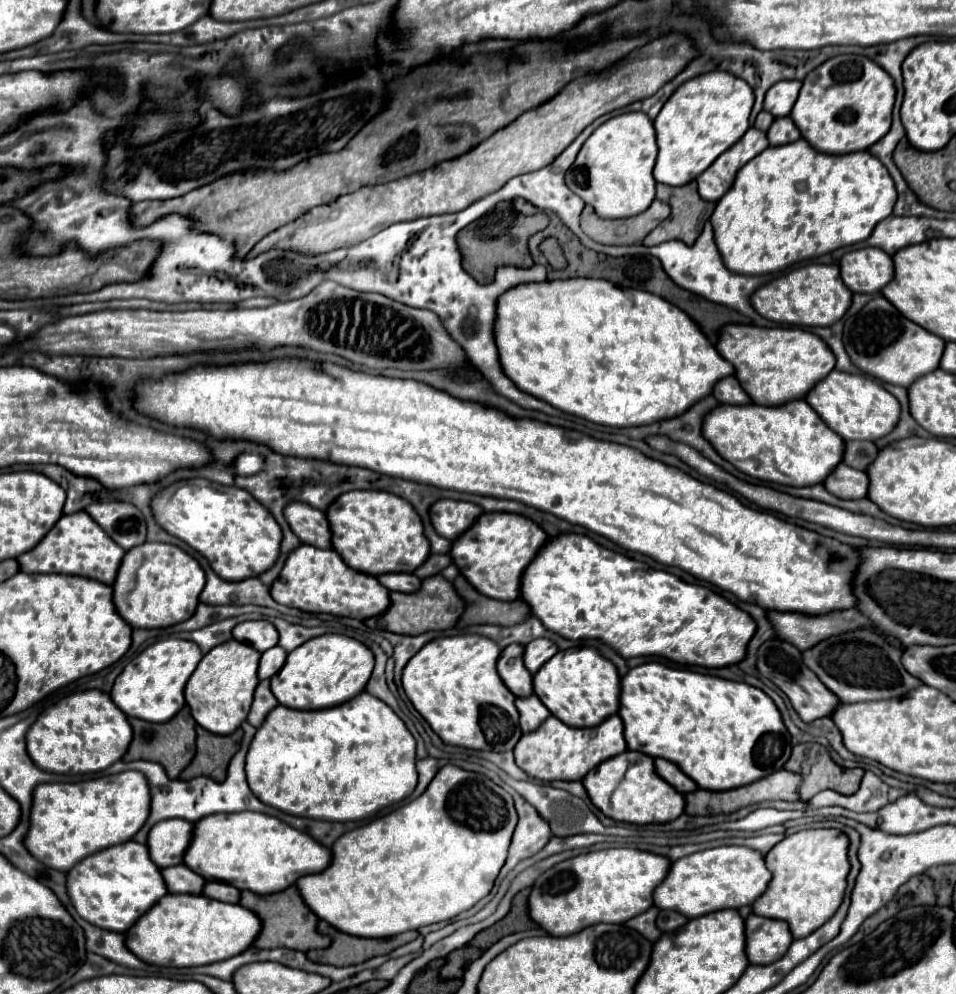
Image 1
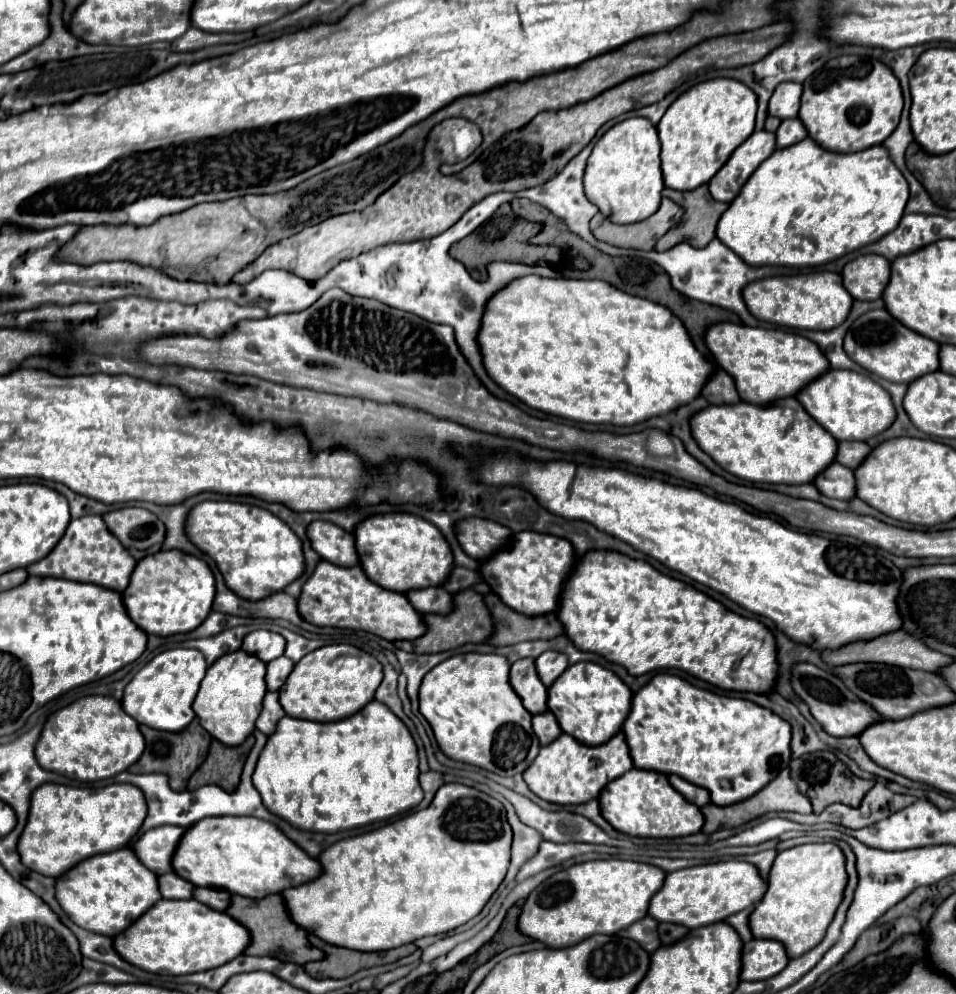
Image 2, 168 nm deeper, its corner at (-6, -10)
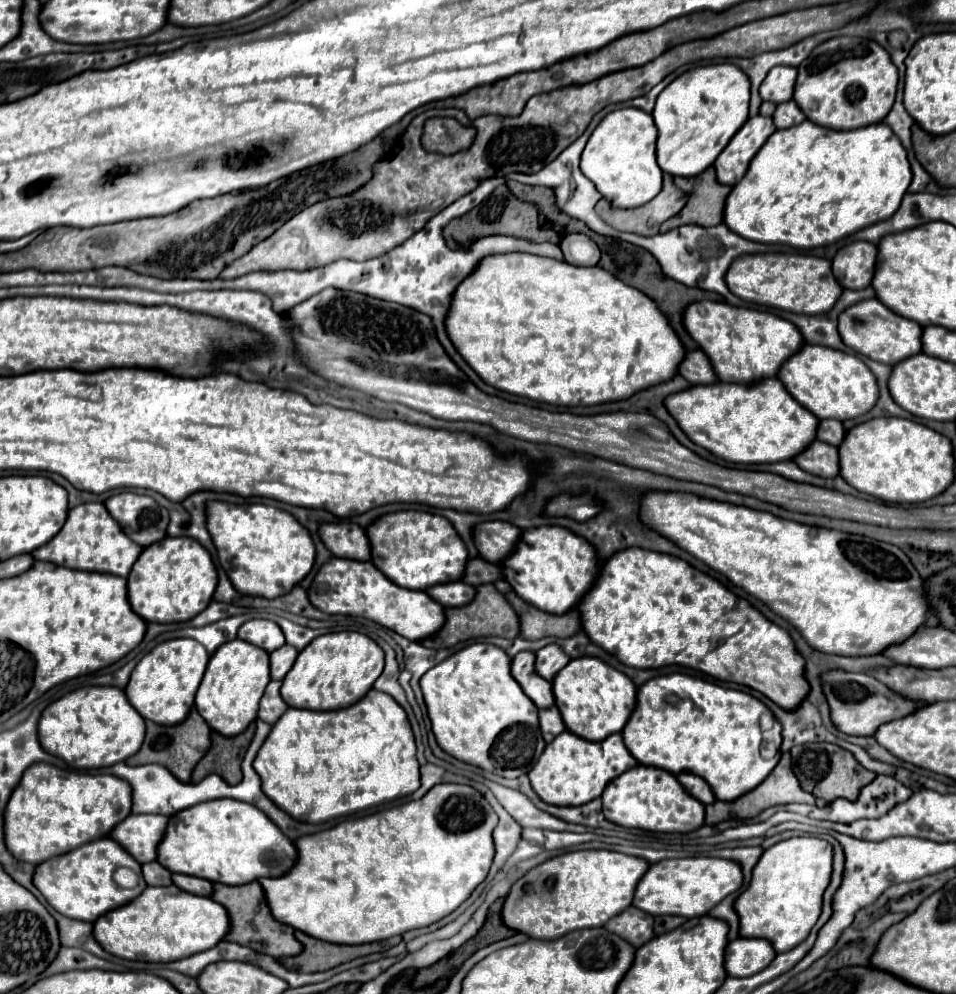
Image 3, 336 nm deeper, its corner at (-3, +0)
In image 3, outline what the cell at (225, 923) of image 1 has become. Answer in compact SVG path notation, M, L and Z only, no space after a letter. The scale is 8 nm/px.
M173 885L147 887L133 903L127 903L121 911L109 911L105 919L99 919L93 931L97 933L101 947L111 955L133 961L169 963L211 949L229 933L229 927L229 915L223 905Z

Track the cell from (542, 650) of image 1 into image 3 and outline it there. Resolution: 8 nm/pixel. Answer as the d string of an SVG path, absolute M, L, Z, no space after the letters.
M555 643L545 645L543 649L539 649L537 653L537 661L535 661L535 669L541 677L545 677L547 681L551 681L555 677L555 673L559 669L563 669L569 663L569 657L563 653L563 649Z

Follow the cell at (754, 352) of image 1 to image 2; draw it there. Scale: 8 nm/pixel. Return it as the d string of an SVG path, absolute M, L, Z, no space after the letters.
M714 323L706 329L704 341L714 361L734 379L740 399L754 405L768 405L776 399L794 397L804 385L830 367L814 341L782 329Z

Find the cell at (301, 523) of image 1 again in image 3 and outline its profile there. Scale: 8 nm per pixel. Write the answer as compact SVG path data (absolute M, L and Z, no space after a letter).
M323 523L319 527L319 537L325 543L325 547L335 557L345 559L357 559L357 561L369 561L369 539L365 535L365 529L361 529L357 523Z

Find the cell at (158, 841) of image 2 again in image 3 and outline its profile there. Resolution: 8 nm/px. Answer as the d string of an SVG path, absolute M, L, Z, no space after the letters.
M131 815L113 829L113 839L139 863L151 863L157 859L157 845L163 839L169 817L165 815Z

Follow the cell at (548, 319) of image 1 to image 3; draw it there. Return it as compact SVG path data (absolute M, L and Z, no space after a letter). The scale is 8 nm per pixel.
M509 253L509 255L497 255L493 259L485 259L485 263L481 263L477 271L473 271L469 279L465 279L465 283L461 283L457 295L453 295L453 307L449 309L447 327L449 327L449 337L453 339L453 343L457 343L457 351L461 351L463 359L477 371L477 375L485 379L485 383L519 397L527 397L539 403L561 405L561 407L591 407L591 405L629 399L639 391L671 381L677 375L677 365L681 363L681 359L685 359L685 347L681 339L677 337L667 317L657 307L657 303L649 299L645 293L625 285L623 281L619 281L617 277L613 277L609 271L601 267L575 267L565 261L545 259L537 255L533 257L533 255Z

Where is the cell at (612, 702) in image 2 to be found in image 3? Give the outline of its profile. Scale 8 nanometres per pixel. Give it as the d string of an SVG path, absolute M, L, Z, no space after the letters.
M597 657L571 659L553 679L555 705L561 711L565 727L589 741L601 741L623 729L635 707L635 693L637 689L627 675Z

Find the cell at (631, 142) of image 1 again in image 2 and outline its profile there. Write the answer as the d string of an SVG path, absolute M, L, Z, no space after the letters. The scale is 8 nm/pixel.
M630 117L608 129L594 145L584 173L584 191L612 223L636 223L660 207L662 199L660 141L656 127L644 117Z

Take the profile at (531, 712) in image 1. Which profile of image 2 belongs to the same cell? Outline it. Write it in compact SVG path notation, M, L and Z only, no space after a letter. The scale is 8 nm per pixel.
M552 711L534 715L532 725L534 725L534 733L536 733L538 739L540 739L540 745L550 745L550 743L552 743L556 737L560 737L560 733L562 733L560 723L558 723L558 719L554 717Z

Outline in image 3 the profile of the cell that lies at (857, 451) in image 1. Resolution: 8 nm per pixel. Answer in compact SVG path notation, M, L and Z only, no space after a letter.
M827 419L827 421L821 421L819 423L819 441L825 441L829 445L835 445L839 447L843 443L843 437L845 437L845 427L841 423L833 423L833 419Z

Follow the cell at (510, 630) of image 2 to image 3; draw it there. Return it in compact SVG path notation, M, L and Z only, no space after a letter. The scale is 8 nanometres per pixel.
M513 591L505 593L509 605L519 615L519 637L521 639L541 639L541 637L569 637L581 629L579 611L571 609L565 615L545 613L523 599L519 599Z

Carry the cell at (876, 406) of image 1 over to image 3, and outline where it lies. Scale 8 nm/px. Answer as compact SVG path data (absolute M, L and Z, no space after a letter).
M803 345L795 357L785 361L777 377L787 391L819 419L857 419L869 413L879 399L877 379L871 369L859 357L829 347Z

